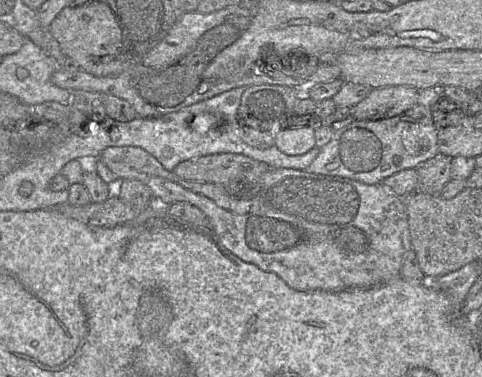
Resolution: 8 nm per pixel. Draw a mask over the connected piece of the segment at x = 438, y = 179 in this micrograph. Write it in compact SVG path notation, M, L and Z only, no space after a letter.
M438 153L415 168L418 176L417 191L428 195L439 195L443 187L452 179L451 159Z

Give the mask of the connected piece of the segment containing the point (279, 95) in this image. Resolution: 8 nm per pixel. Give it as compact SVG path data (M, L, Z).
M249 86L241 95L238 118L244 126L275 136L286 129L300 93L302 91L288 86Z

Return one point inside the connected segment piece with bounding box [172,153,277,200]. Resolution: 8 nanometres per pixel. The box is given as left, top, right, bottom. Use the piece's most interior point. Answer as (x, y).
(241, 176)

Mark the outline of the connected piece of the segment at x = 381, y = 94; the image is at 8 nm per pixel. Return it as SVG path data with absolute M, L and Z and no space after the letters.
M407 86L372 89L369 95L351 107L354 120L381 120L398 116L418 104L419 90Z

